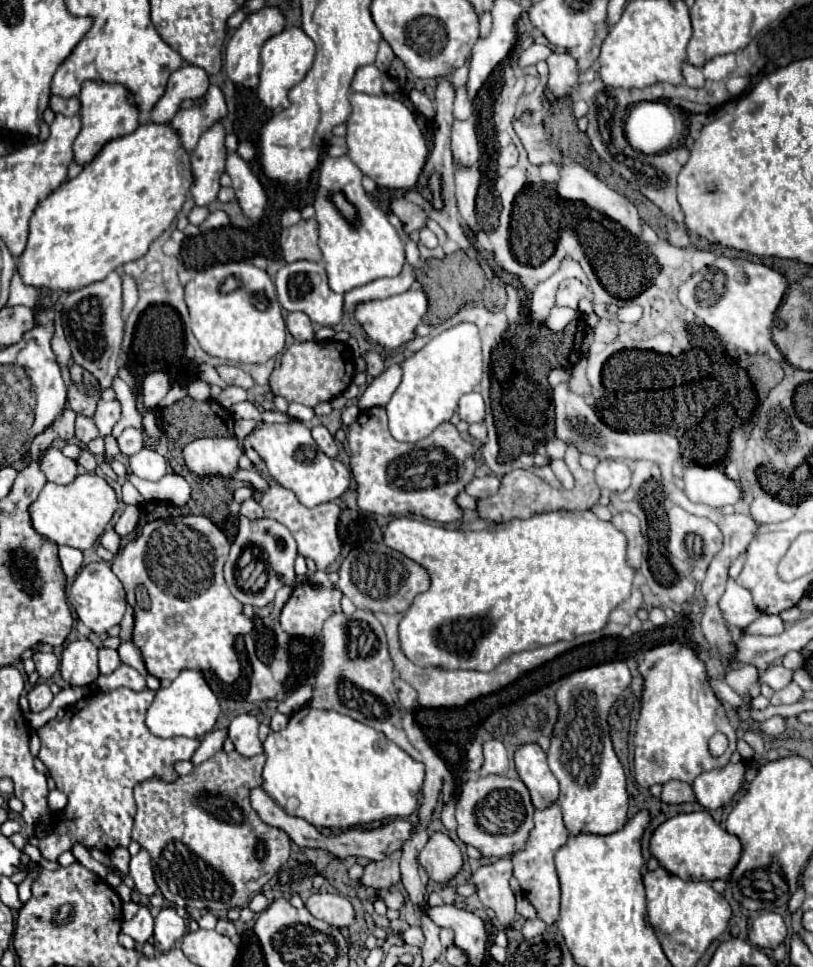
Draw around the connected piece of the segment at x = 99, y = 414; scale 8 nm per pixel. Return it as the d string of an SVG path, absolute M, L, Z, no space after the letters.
M100 400L98 402L98 408L96 408L94 416L92 416L92 420L94 420L100 436L112 434L114 424L120 420L120 402L118 400L114 400L114 402Z

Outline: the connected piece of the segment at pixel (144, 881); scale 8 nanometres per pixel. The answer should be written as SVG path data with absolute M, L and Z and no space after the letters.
M140 848L140 852L136 856L132 856L130 860L130 876L134 880L134 886L140 894L144 896L152 896L156 892L156 882L152 876L152 866L150 866L150 856L144 848Z

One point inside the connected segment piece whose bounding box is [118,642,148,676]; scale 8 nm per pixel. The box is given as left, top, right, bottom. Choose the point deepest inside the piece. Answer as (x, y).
(130, 655)

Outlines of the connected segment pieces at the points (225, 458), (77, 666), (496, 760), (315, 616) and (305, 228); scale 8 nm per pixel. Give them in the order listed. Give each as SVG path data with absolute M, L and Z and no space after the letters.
M202 438L187 444L182 456L186 466L198 476L230 476L238 468L242 450L236 438Z
M88 638L70 642L60 660L60 674L72 686L88 686L98 678L98 648Z
M488 740L484 742L484 764L480 774L506 774L508 770L508 754L500 740Z
M300 584L294 588L290 600L282 608L280 624L290 636L320 638L324 620L340 612L340 590L326 590L312 584Z
M314 218L300 220L298 224L284 228L280 236L280 246L286 262L296 262L296 260L320 262L322 256L318 248L318 222Z

